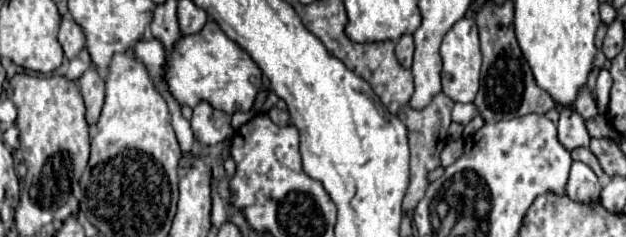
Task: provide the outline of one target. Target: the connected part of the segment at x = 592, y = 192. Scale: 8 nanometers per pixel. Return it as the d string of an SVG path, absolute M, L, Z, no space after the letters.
M575 161L571 165L571 175L567 181L567 197L579 203L587 203L587 201L597 201L599 193L601 185L597 181L597 175L585 163Z

